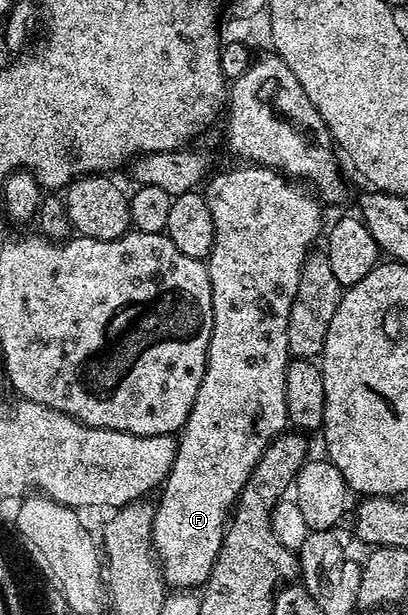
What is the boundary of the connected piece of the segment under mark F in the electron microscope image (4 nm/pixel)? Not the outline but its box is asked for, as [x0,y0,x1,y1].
[152,165,322,589]

